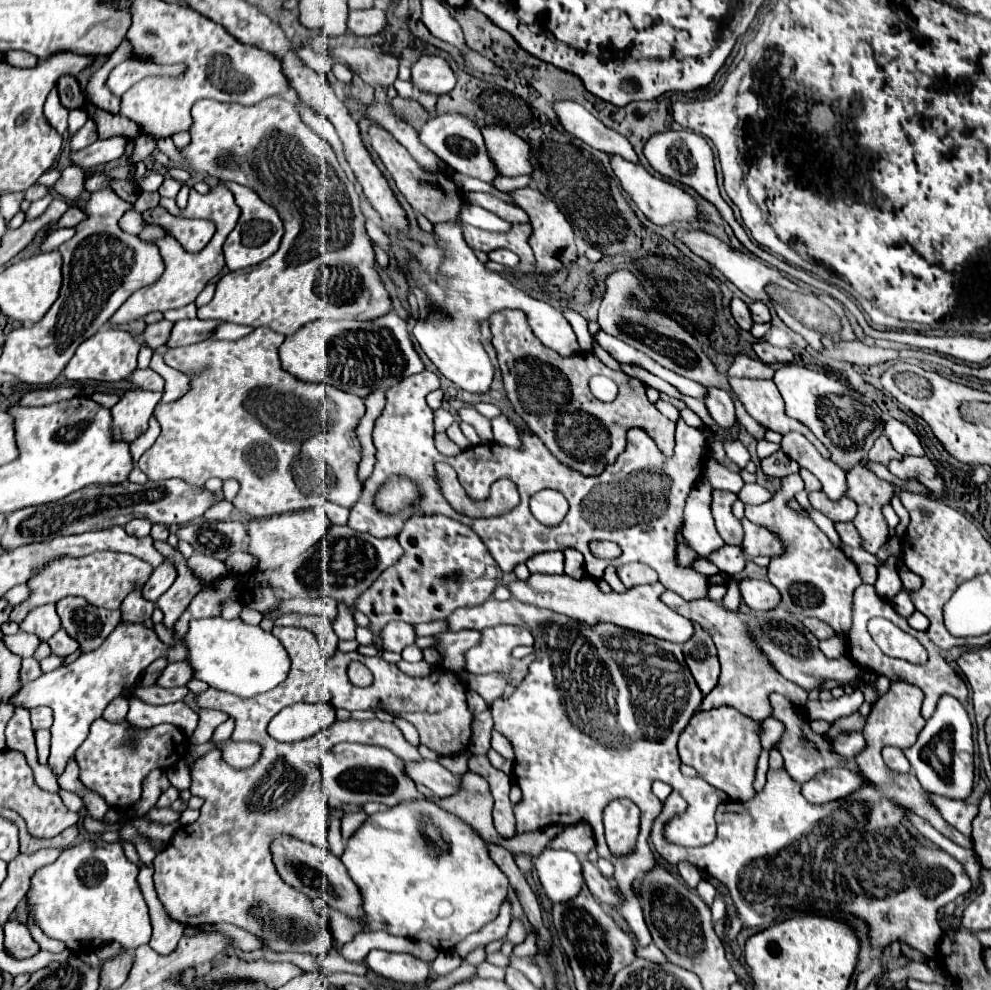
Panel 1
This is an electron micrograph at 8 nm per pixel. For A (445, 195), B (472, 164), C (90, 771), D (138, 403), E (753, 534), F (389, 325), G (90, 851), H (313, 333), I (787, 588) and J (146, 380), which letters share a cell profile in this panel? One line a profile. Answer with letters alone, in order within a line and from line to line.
A
B
C
D
E
F H
G
I
J

